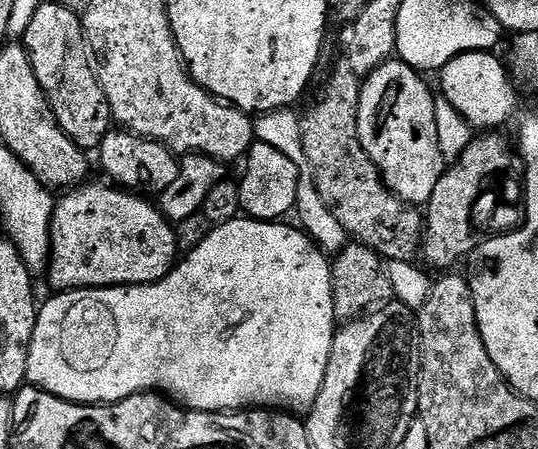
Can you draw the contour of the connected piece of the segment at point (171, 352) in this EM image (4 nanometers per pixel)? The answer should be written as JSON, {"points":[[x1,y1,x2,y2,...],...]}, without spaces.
{"points":[[238,217,226,225,212,227,208,236,192,252,177,262,165,279,157,283,143,283,137,287,94,287,53,294,48,304,36,312,34,337,28,346,27,382,71,403,117,403,131,395,159,393,171,397,189,411,218,411,235,413,245,409,275,409,281,413,311,411,330,361,330,349,338,330,332,296,332,264,299,226,287,227,284,221,265,221]]}

